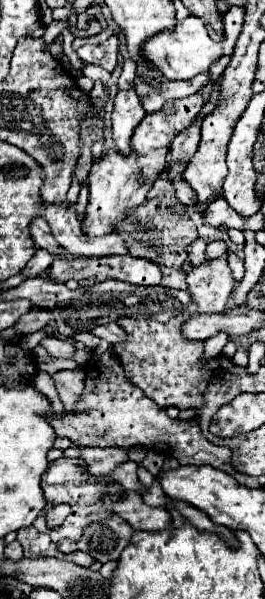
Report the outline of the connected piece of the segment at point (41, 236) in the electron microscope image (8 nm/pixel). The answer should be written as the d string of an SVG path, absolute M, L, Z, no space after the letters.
M34 219L30 223L30 231L32 231L32 239L34 239L36 247L42 247L42 249L50 251L50 255L58 255L58 257L64 257L64 259L68 257L66 251L52 237L52 231L50 231L46 219Z

